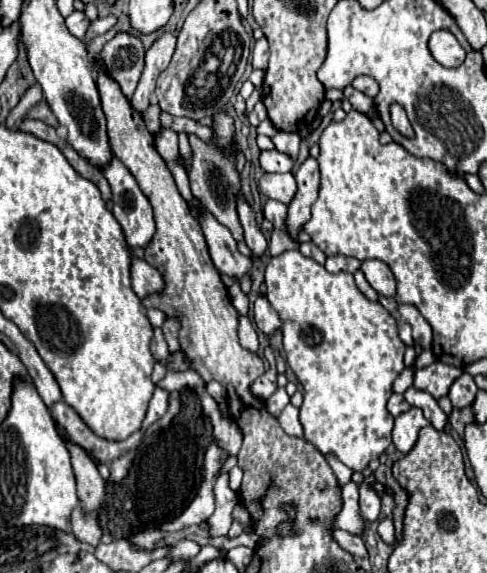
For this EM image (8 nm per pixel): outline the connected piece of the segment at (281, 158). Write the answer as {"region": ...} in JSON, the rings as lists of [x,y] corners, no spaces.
{"region":[[[277,149],[263,151],[259,161],[261,161],[263,171],[267,171],[267,173],[287,173],[293,167],[293,159],[285,153],[279,153]]]}

